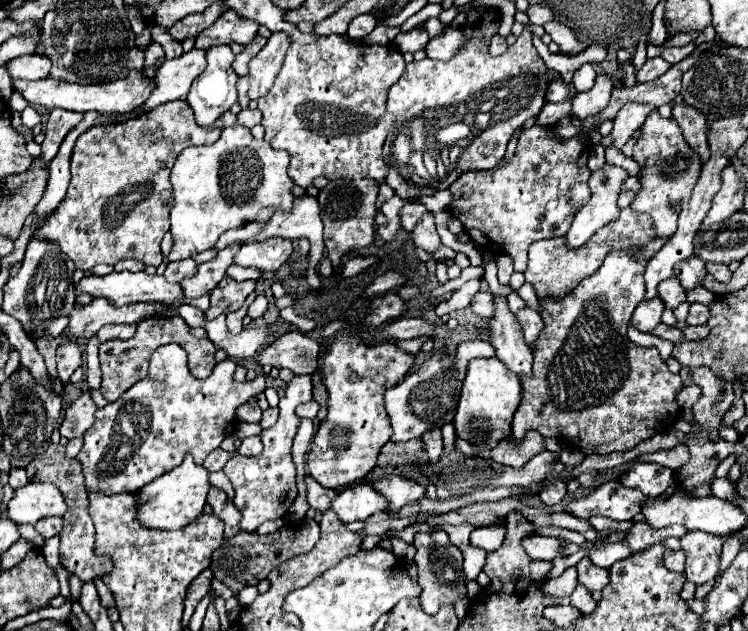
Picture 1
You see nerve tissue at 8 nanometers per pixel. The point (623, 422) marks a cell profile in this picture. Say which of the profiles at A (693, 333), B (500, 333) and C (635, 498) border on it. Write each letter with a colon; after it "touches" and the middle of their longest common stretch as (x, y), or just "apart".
A: apart
B: touches (532, 364)
C: apart

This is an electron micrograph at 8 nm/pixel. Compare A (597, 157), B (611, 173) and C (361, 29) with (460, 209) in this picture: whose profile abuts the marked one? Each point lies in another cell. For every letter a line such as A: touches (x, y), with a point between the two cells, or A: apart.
A: touches (587, 160)
B: touches (582, 205)
C: apart

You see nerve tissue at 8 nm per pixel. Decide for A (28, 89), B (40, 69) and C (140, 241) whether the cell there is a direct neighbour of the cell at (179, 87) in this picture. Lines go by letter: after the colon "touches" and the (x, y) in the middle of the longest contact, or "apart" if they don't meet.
A: touches (148, 97)
B: apart
C: touches (161, 103)

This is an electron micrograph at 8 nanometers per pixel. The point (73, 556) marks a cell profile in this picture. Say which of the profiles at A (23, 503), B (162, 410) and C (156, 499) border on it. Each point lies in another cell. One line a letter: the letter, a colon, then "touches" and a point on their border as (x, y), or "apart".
A: touches (57, 489)
B: touches (83, 475)
C: apart

